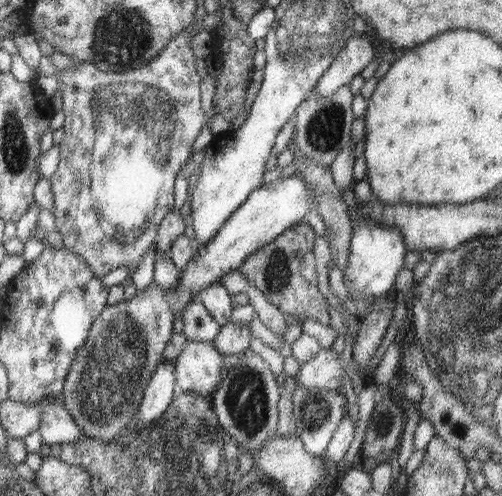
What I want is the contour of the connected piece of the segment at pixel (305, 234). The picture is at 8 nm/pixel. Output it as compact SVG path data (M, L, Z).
M298 222L288 231L282 232L272 243L266 244L242 262L239 268L242 276L254 283L284 314L288 323L302 324L305 319L314 318L321 324L330 323L328 302L318 290L318 278L314 268L314 226L308 222Z

